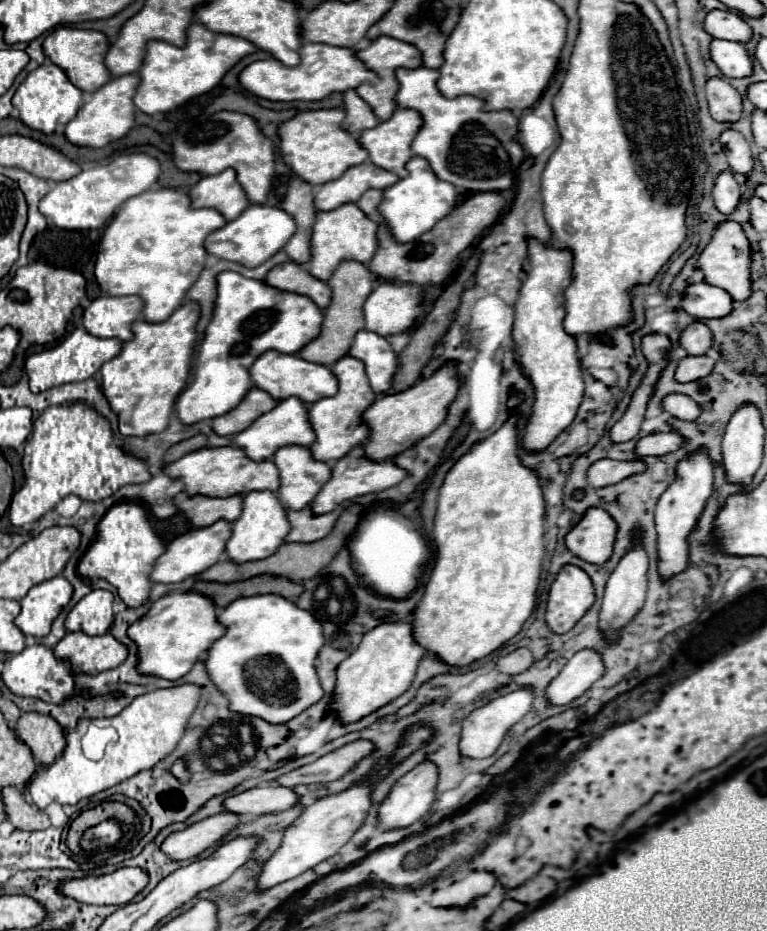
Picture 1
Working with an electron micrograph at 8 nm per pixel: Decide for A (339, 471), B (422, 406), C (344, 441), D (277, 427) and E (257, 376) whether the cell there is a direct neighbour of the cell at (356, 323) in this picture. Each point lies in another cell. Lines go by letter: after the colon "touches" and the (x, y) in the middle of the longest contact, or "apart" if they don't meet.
A: apart
B: apart
C: touches (338, 359)
D: apart
E: touches (313, 361)

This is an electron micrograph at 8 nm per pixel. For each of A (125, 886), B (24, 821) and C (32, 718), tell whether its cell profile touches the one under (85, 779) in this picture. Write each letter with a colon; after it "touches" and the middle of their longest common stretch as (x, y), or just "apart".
A: apart
B: touches (29, 799)
C: touches (60, 756)

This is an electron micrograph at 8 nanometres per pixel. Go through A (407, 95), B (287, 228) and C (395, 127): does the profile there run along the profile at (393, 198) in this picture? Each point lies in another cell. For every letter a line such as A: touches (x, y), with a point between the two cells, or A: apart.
A: touches (436, 173)
B: apart
C: touches (405, 168)

